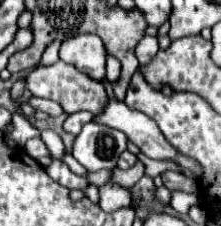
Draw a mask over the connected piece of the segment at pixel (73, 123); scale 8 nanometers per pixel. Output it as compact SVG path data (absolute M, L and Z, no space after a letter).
M75 112L75 114L69 114L67 120L63 122L63 130L77 136L77 132L81 132L83 124L91 122L93 120L93 114L91 112Z

